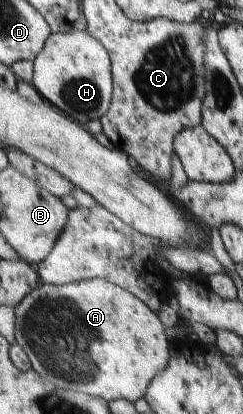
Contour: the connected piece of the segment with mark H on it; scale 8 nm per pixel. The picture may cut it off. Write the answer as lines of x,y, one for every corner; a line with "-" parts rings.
74,29
67,34
54,34
35,59
33,84
42,98
50,100
62,111
84,125
100,120
108,111
114,97
113,61
106,47
87,30

